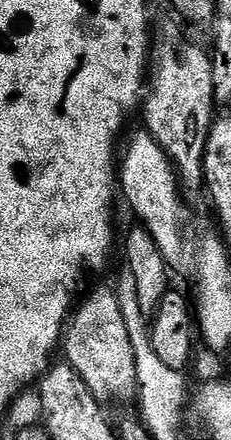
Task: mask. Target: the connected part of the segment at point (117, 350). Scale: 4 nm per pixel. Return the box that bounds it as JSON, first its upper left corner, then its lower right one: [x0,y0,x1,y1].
[63,285,137,404]

